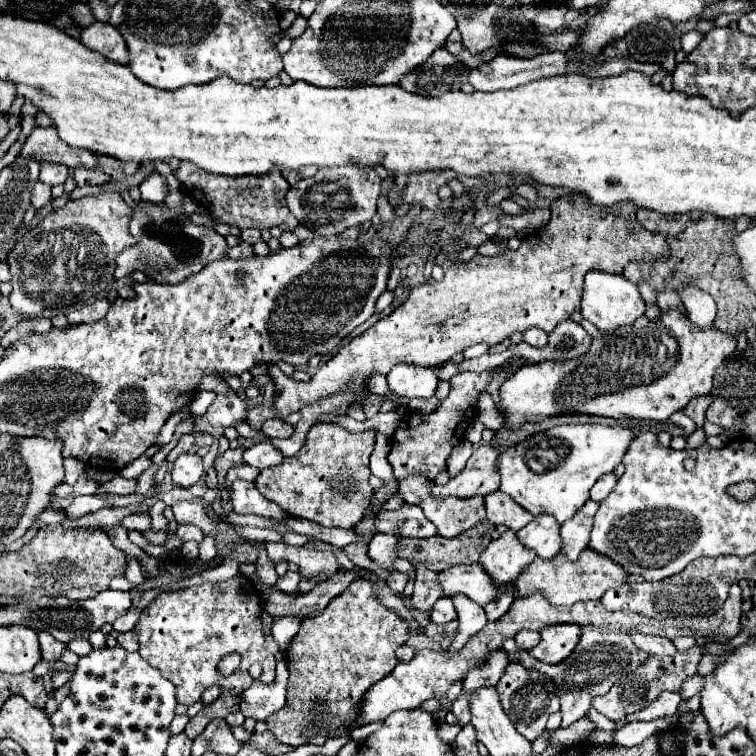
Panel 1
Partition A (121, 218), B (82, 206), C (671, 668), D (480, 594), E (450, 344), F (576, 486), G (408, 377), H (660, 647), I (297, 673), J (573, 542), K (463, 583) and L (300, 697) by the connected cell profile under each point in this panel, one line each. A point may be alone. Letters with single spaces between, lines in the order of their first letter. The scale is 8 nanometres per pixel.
A B
C
D K
E
F
G
H
I L
J

